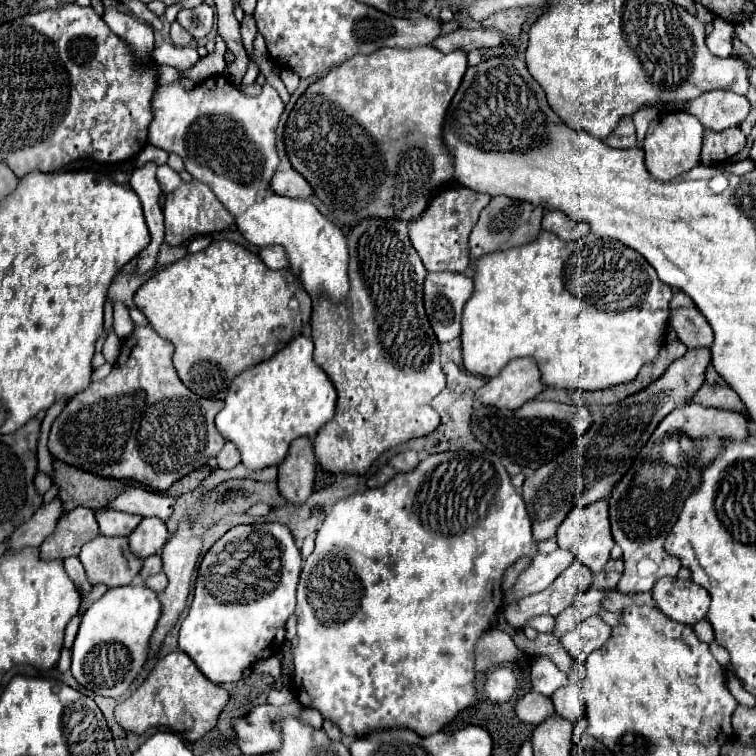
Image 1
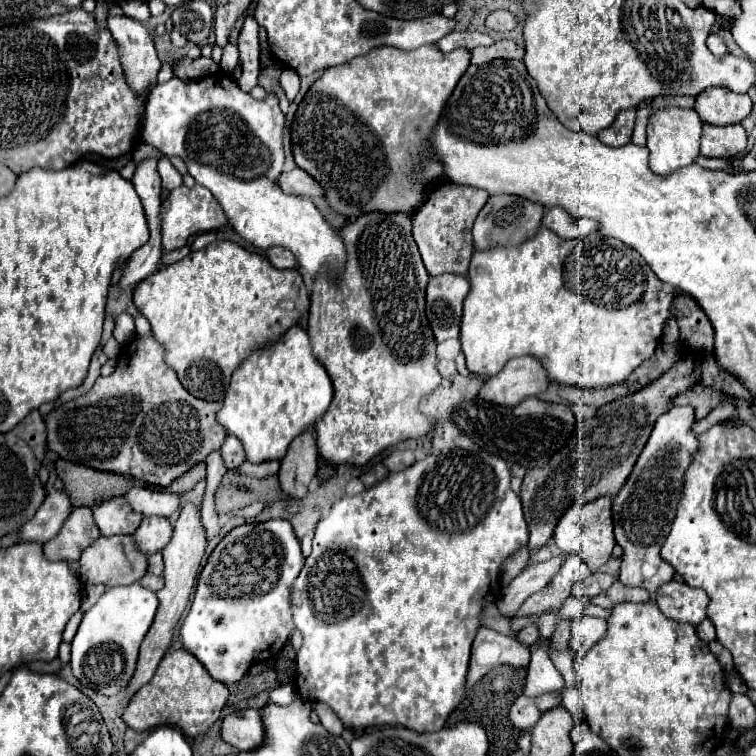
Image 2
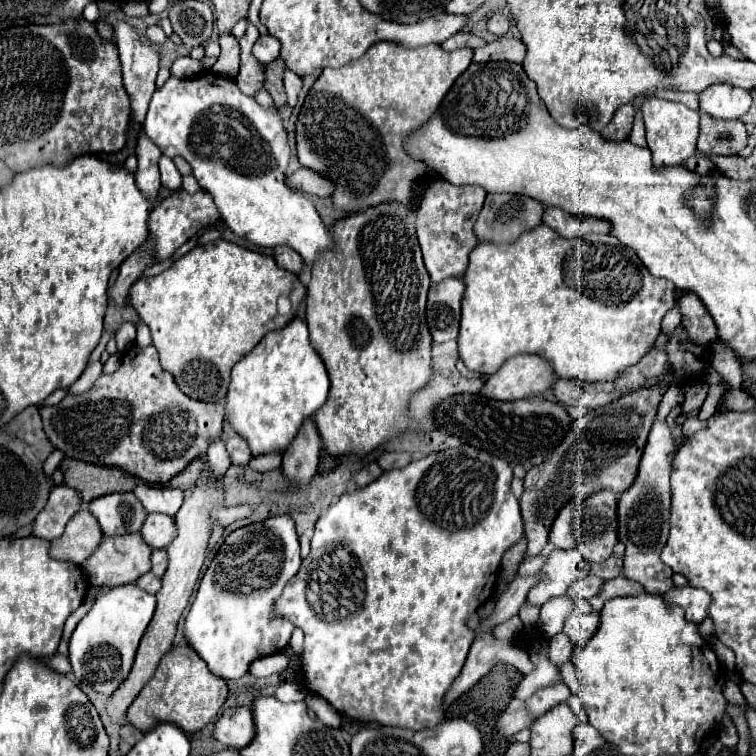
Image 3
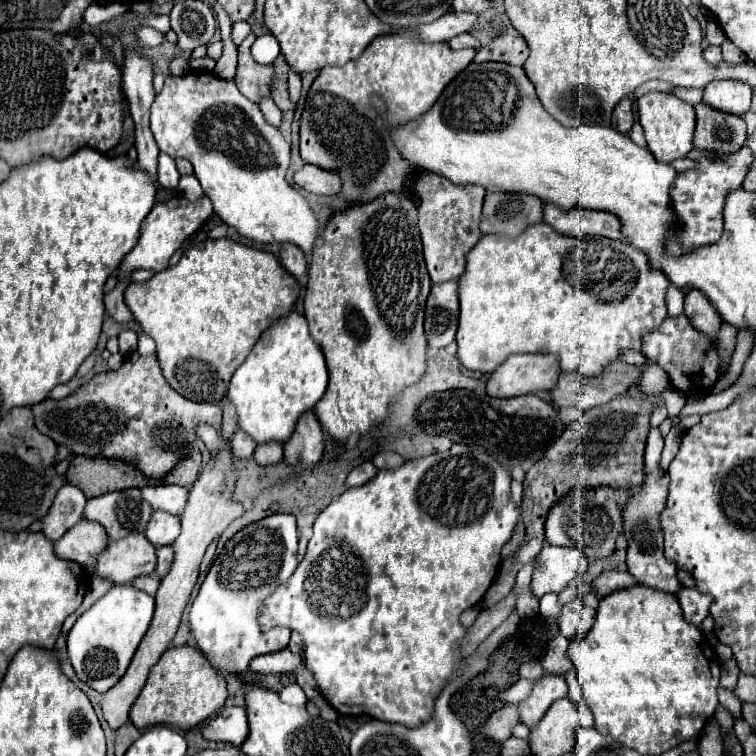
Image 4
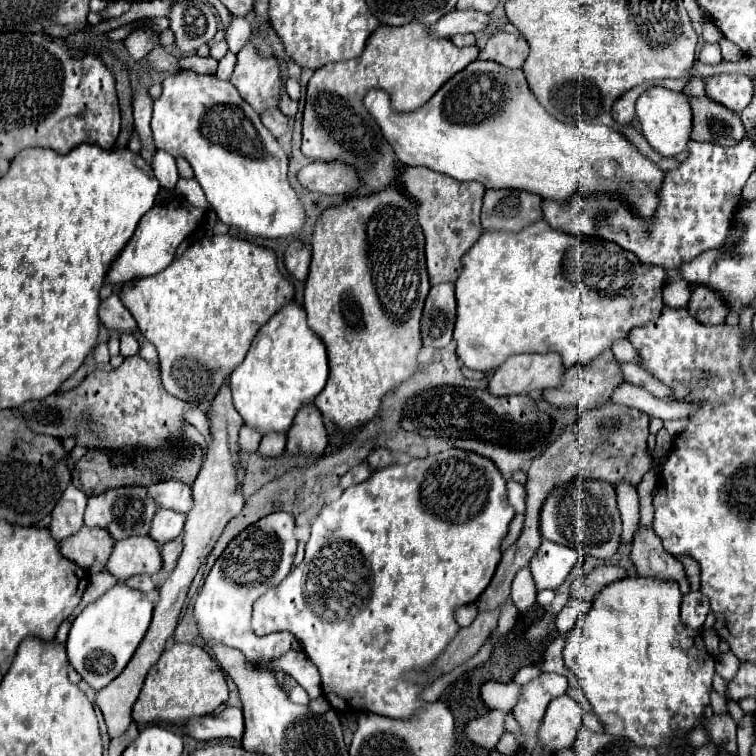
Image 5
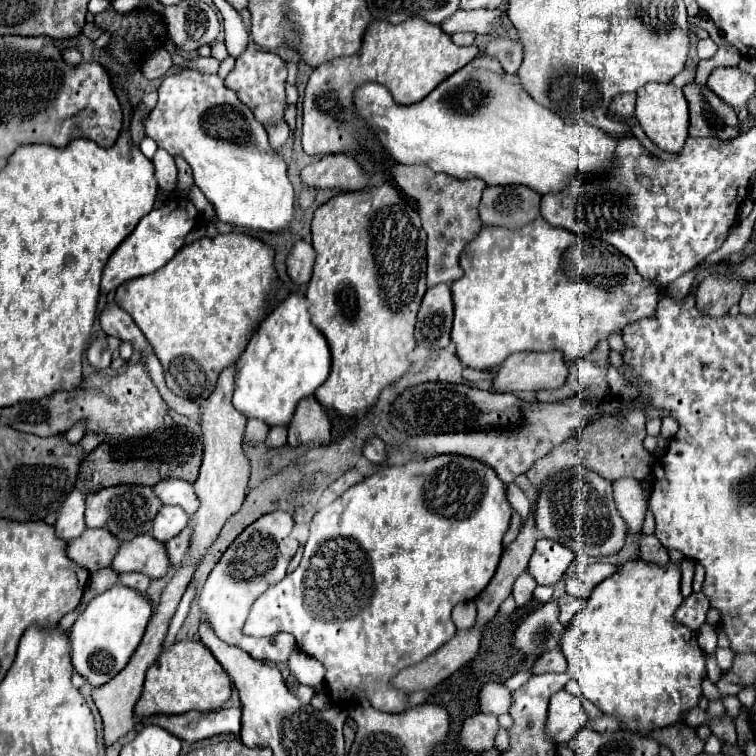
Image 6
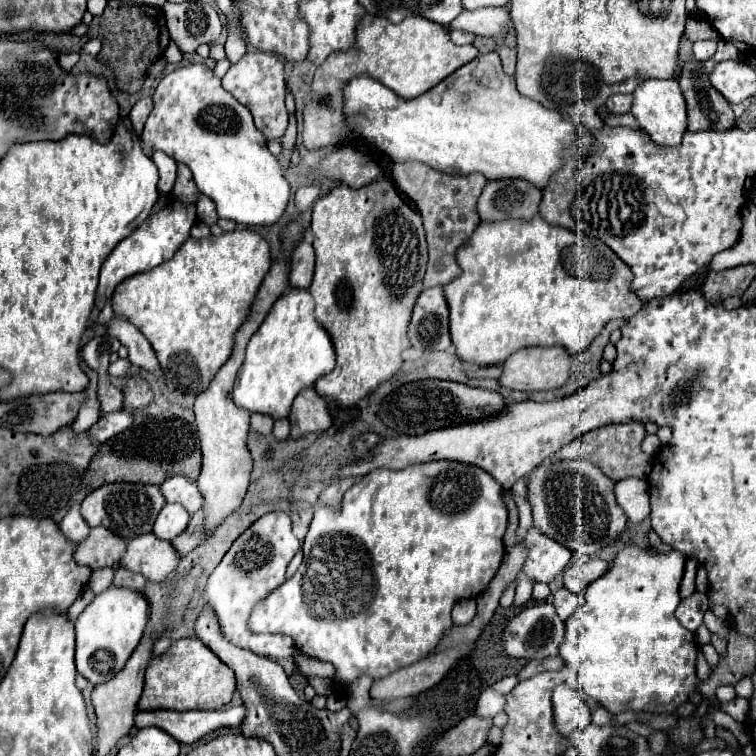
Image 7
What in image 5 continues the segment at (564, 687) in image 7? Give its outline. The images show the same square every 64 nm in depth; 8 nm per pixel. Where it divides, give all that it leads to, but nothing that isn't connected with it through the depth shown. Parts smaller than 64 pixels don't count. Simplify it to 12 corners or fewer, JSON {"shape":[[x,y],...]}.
{"shape":[[570,694],[554,698],[538,732],[550,752],[570,748],[582,710]]}

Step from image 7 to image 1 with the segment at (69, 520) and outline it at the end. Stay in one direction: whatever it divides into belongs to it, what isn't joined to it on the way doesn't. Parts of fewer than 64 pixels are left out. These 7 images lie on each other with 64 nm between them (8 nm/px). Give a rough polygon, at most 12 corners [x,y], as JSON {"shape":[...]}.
{"shape":[[60,498],[40,506],[12,534],[10,548],[38,548],[64,510]]}

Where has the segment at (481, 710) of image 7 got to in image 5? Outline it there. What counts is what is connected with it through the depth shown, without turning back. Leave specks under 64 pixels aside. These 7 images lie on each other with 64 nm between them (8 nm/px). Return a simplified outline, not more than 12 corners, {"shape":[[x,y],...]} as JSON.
{"shape":[[486,682],[480,690],[490,710],[510,712],[522,686]]}

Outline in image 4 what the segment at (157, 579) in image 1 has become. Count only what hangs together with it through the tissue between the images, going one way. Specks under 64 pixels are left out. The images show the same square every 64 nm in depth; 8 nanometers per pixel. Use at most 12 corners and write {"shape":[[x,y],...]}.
{"shape":[[138,576],[134,588],[146,594],[156,594],[158,582],[154,576]]}

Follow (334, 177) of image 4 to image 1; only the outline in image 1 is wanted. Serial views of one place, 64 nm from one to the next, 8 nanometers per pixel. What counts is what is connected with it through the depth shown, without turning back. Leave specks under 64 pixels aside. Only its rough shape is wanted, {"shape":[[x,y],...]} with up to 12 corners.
{"shape":[[296,170],[276,172],[272,190],[290,198],[310,198],[312,186]]}

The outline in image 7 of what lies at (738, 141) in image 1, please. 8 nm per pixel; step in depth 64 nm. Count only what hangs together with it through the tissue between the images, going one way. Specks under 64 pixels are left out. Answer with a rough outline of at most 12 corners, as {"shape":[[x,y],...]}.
{"shape":[[700,60],[678,82],[688,130],[734,126],[732,106],[710,84]]}

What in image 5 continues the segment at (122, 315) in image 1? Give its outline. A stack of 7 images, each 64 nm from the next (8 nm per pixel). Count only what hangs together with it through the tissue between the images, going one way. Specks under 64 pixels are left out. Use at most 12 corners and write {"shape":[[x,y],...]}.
{"shape":[[132,334],[120,336],[120,356],[138,354],[140,344]]}

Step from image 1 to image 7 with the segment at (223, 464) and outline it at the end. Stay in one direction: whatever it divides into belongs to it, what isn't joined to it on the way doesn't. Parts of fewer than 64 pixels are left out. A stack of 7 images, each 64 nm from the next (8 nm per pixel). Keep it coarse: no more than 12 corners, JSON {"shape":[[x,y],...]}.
{"shape":[[252,414],[250,428],[270,434],[274,420],[264,414]]}

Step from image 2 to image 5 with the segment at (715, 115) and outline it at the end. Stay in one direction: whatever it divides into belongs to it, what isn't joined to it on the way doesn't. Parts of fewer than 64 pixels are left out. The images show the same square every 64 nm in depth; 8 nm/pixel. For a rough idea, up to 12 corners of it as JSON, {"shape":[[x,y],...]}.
{"shape":[[744,74],[706,78],[706,94],[732,112],[752,100]]}

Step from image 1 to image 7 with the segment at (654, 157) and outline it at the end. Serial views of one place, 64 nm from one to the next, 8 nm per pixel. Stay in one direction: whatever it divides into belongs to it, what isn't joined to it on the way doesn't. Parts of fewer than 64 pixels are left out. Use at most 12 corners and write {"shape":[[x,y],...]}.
{"shape":[[648,78],[632,114],[660,146],[678,146],[686,102],[676,78]]}

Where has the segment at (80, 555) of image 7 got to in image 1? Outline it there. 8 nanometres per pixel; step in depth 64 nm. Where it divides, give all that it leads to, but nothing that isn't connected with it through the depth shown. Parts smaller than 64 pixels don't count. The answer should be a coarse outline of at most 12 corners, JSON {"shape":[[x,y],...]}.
{"shape":[[74,508],[40,546],[40,558],[78,556],[98,534],[94,512]]}

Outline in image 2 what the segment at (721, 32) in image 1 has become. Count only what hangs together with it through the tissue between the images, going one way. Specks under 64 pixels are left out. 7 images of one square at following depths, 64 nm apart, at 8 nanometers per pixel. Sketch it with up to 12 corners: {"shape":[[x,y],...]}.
{"shape":[[710,34],[706,44],[716,56],[726,54],[720,36]]}

